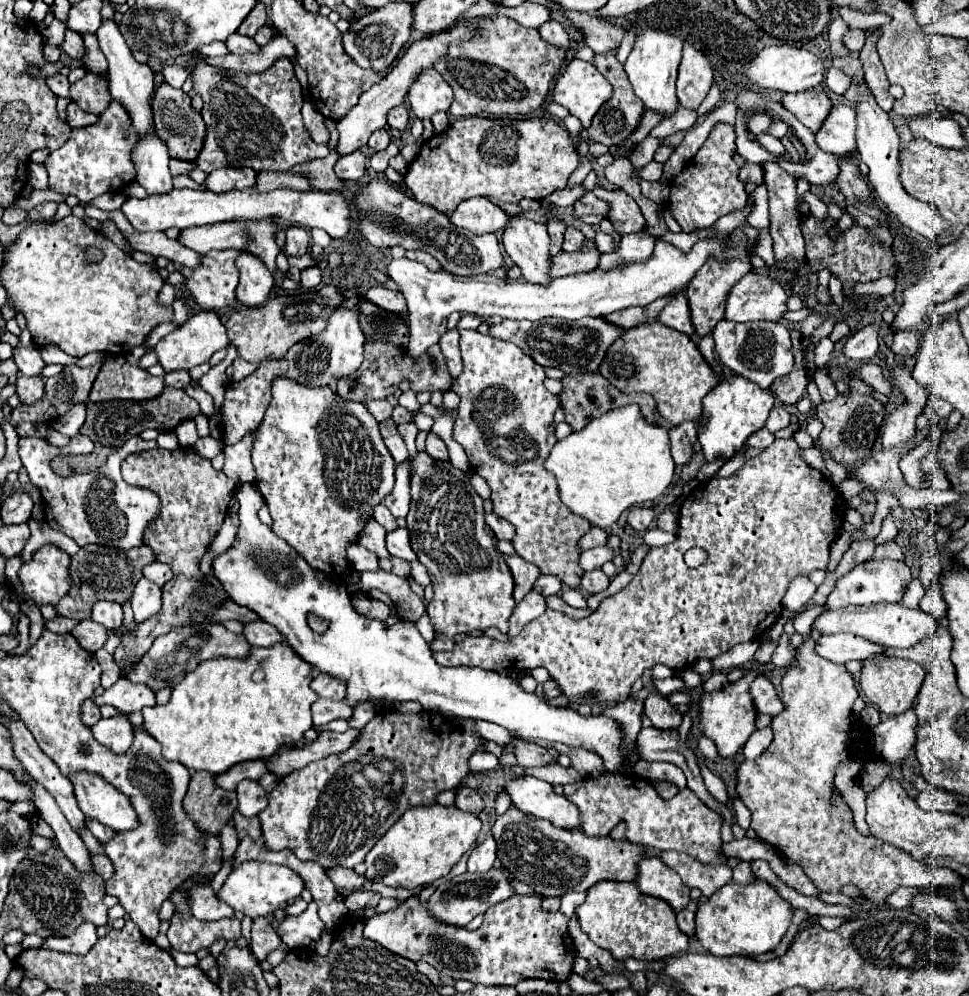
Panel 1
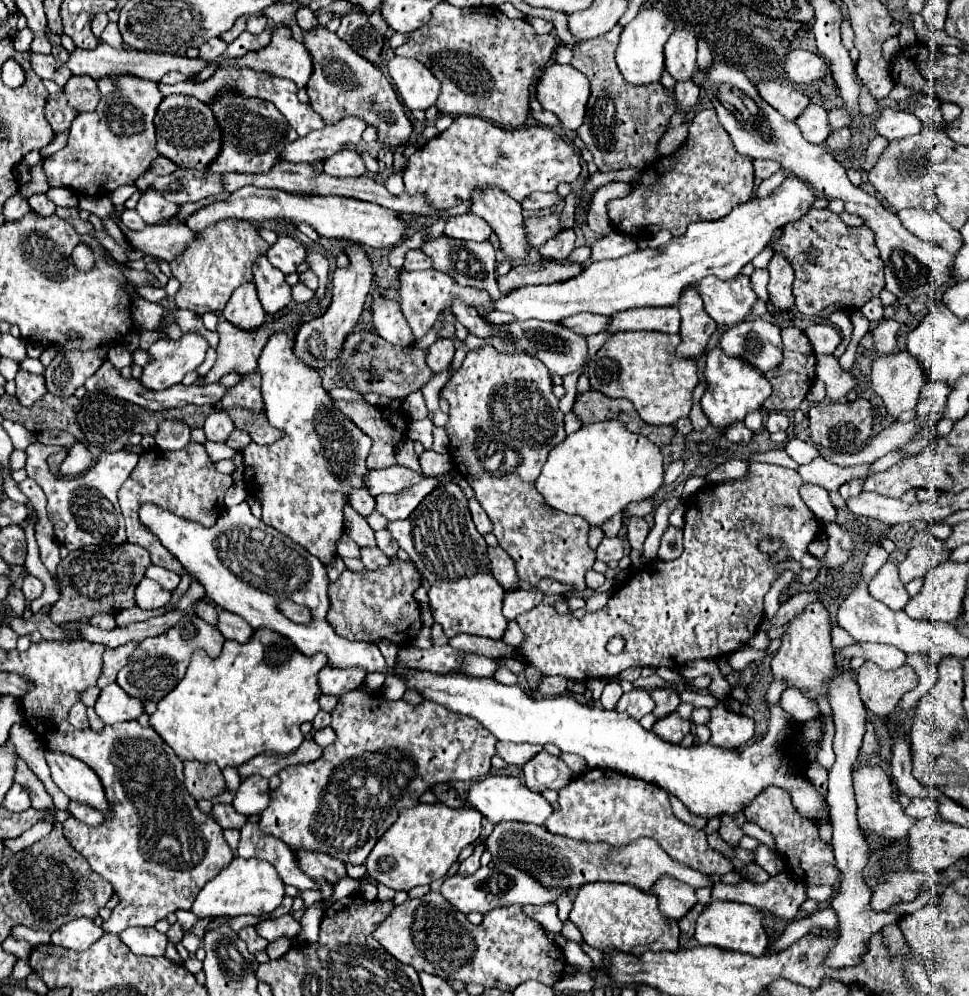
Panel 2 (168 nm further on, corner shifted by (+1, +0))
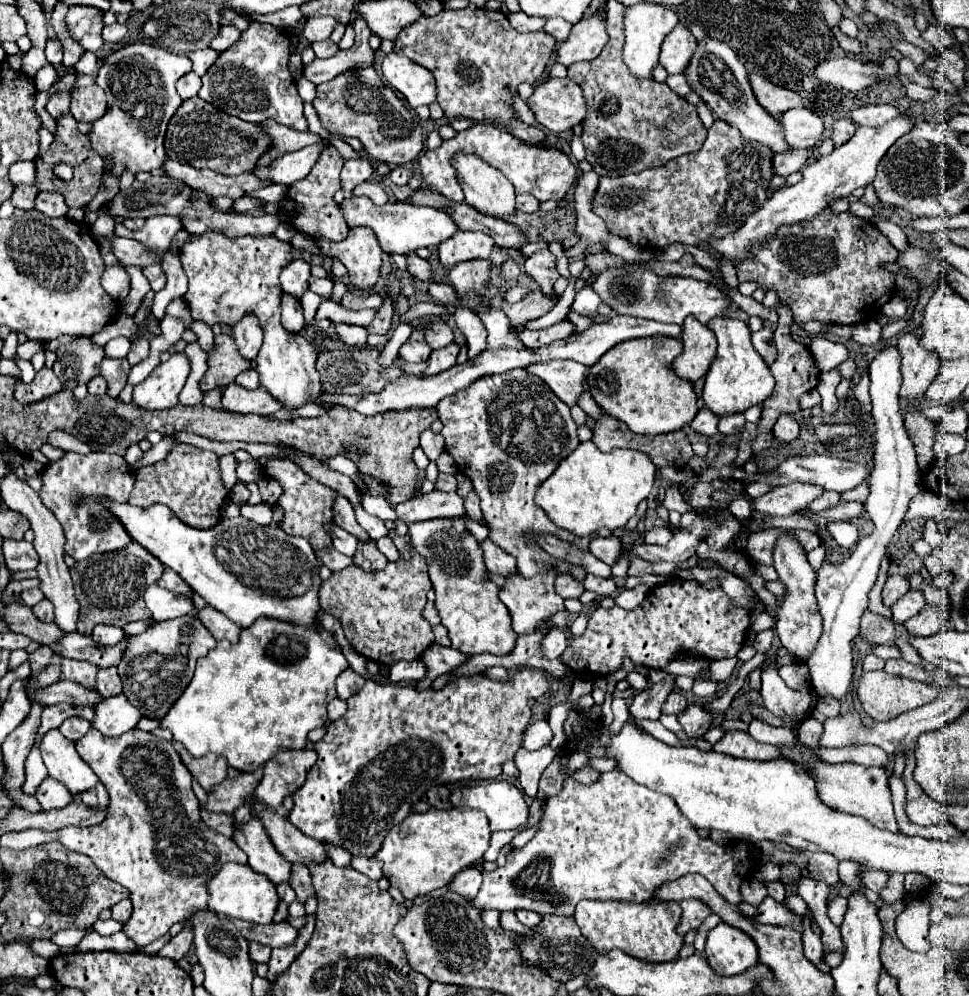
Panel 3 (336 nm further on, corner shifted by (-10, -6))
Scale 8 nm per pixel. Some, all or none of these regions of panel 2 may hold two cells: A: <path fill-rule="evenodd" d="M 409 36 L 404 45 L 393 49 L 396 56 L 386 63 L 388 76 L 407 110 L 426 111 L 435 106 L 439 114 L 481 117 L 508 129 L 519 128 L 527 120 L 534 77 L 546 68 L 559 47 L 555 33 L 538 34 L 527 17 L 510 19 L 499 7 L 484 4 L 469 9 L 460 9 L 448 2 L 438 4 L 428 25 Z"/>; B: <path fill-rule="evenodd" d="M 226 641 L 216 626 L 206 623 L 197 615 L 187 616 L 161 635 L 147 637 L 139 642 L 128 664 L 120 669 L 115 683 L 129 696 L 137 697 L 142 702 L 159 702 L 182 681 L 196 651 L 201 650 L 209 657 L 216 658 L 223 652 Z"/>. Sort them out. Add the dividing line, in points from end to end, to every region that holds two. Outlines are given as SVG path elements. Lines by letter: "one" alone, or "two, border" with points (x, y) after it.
A: two, border (396, 56), (416, 58), (437, 79), (440, 83), (440, 92), (435, 105)
B: one

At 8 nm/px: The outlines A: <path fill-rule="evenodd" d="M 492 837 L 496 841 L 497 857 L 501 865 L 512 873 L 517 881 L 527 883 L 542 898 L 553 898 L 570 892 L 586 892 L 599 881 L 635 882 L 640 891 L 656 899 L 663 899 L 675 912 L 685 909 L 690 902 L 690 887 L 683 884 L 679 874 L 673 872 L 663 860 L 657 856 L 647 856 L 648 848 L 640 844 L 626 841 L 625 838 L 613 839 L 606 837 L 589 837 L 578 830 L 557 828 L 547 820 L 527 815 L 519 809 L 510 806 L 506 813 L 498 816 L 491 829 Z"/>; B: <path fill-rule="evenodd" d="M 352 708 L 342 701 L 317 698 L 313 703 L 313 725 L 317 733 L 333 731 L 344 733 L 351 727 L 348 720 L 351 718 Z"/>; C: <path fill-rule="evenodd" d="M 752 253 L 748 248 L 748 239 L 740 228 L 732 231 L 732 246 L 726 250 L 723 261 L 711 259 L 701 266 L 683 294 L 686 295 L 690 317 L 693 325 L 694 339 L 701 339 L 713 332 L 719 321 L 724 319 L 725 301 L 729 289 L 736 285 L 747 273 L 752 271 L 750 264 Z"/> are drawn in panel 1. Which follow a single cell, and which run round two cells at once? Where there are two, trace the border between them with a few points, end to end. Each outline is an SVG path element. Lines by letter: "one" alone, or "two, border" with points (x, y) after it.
A: two, border (648, 856), (638, 864), (637, 875), (634, 881)
B: two, border (347, 721), (343, 718), (334, 718), (325, 724), (315, 727)
C: one

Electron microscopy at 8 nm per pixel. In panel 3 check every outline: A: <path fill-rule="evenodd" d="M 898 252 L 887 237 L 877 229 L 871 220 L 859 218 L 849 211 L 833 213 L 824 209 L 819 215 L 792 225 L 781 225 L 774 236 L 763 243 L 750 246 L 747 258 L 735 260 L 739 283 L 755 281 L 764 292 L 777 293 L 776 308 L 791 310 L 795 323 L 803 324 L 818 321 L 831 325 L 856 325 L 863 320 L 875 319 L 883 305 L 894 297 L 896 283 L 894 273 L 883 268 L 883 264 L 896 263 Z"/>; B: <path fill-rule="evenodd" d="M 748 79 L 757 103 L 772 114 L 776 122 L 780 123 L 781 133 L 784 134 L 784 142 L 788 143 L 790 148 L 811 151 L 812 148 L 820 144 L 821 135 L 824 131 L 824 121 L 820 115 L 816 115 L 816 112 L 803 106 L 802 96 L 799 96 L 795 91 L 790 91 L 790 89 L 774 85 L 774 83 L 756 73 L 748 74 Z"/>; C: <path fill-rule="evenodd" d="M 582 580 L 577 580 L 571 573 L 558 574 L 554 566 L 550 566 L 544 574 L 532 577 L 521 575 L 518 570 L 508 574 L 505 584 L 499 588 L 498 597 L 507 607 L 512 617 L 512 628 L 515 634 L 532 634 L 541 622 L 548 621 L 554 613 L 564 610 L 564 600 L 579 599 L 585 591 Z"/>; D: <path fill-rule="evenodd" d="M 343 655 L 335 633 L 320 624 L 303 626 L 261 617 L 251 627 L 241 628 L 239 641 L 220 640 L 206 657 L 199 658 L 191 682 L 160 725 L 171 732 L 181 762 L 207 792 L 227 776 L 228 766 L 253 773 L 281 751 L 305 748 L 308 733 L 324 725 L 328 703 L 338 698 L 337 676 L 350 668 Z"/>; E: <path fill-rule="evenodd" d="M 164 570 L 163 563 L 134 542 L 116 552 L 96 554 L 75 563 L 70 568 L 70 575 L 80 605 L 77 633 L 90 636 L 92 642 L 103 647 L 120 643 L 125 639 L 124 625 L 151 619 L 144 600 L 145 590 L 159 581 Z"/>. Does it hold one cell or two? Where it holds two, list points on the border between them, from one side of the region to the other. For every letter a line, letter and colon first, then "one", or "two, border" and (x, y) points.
A: one
B: two, border (802, 106), (794, 106), (780, 113), (772, 114)
C: two, border (558, 574), (554, 580), (554, 589), (564, 599)
D: two, border (176, 745), (181, 745), (192, 756), (201, 756), (206, 752), (220, 754), (228, 765)
E: two, border (122, 627), (100, 623), (92, 629), (89, 633), (90, 635)

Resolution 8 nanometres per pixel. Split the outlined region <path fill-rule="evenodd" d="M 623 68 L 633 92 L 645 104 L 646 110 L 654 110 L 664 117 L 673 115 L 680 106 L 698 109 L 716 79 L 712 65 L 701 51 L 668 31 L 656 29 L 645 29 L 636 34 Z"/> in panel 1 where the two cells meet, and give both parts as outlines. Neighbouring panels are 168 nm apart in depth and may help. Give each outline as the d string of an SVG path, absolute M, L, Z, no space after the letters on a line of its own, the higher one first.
M645 29L636 38L623 64L626 77L632 85L638 100L645 104L646 110L654 110L669 117L680 107L676 95L676 82L682 59L683 40L668 31Z
M688 41L683 42L676 82L679 105L686 109L698 109L715 79L714 70L707 57Z

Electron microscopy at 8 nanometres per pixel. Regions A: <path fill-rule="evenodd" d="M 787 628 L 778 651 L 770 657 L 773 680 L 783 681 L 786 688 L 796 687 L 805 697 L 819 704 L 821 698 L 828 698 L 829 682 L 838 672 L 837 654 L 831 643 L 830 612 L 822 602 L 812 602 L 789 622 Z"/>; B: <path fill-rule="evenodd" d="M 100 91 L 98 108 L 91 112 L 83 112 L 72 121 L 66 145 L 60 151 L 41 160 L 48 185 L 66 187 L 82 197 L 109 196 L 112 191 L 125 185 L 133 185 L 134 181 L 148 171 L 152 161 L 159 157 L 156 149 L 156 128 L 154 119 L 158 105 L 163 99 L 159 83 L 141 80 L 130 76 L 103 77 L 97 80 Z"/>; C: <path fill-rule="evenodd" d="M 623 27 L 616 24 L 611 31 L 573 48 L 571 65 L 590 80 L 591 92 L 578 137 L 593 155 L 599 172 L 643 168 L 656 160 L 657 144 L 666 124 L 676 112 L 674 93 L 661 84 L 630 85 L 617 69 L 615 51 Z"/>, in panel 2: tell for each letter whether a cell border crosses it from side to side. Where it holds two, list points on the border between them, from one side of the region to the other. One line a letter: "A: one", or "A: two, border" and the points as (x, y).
A: one
B: one
C: one

